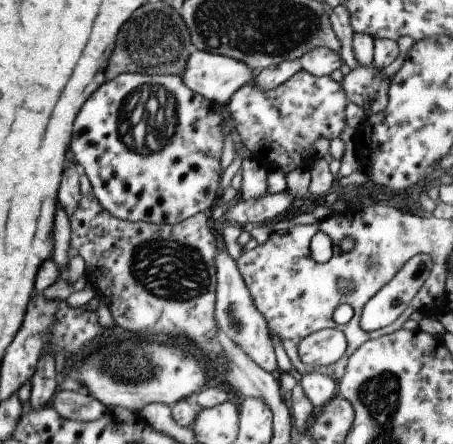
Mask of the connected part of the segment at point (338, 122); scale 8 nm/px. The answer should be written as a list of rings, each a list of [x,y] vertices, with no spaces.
[[[301,70],[288,81],[272,90],[262,90],[250,81],[238,89],[229,103],[230,113],[235,122],[247,151],[254,155],[264,155],[274,169],[281,173],[290,174],[294,169],[310,169],[312,167],[312,153],[310,149],[320,138],[333,140],[340,138],[346,127],[345,110],[349,100],[344,92],[342,83],[337,83],[330,76],[315,77],[305,70]]]

